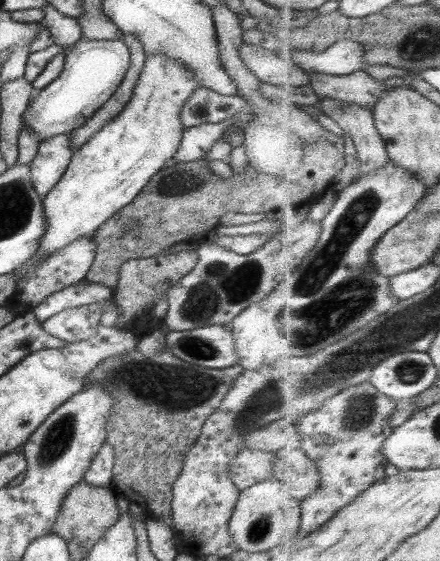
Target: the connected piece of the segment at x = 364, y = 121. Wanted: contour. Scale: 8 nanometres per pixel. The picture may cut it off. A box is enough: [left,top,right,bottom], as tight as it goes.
[312,97,389,178]

